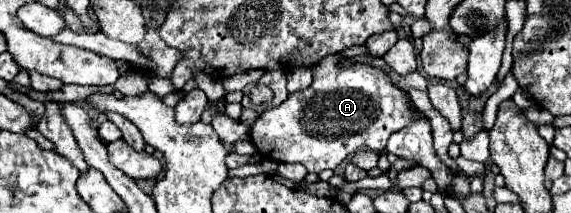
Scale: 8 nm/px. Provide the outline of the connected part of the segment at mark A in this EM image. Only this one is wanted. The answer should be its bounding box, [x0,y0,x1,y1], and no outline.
[250,53,412,173]

